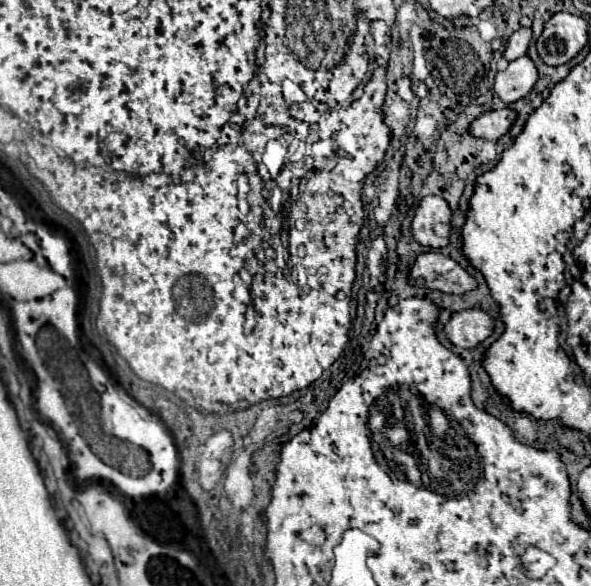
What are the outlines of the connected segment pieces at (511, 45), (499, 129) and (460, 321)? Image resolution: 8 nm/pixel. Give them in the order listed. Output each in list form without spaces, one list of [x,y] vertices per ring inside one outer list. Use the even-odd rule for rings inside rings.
[[[530,27],[518,29],[518,31],[510,37],[510,41],[508,41],[508,45],[506,45],[504,59],[506,59],[506,61],[514,61],[514,59],[526,55],[530,41],[532,41],[532,29],[530,29]]]
[[[510,107],[498,109],[498,111],[488,111],[480,119],[476,119],[470,127],[472,135],[488,139],[488,141],[498,141],[502,135],[510,131],[510,127],[516,121],[516,111]]]
[[[482,309],[460,311],[452,315],[444,333],[456,347],[472,349],[494,333],[494,319]]]

